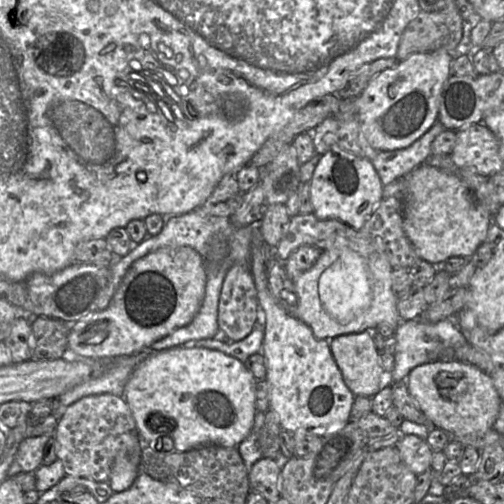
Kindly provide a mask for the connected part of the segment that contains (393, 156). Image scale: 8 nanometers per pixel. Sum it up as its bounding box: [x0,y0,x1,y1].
[371,121,444,186]

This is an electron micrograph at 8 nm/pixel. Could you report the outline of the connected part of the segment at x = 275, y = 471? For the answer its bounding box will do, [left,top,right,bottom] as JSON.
[249,458,281,502]

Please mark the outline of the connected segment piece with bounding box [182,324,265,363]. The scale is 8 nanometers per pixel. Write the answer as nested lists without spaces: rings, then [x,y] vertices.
[[[256,324],[253,331],[238,342],[230,342],[226,339],[202,339],[188,341],[182,346],[185,348],[203,347],[220,351],[244,363],[251,355],[261,352],[264,335],[264,325]]]

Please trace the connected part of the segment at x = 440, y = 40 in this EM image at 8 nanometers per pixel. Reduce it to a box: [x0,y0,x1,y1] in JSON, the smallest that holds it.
[396,3,463,61]

